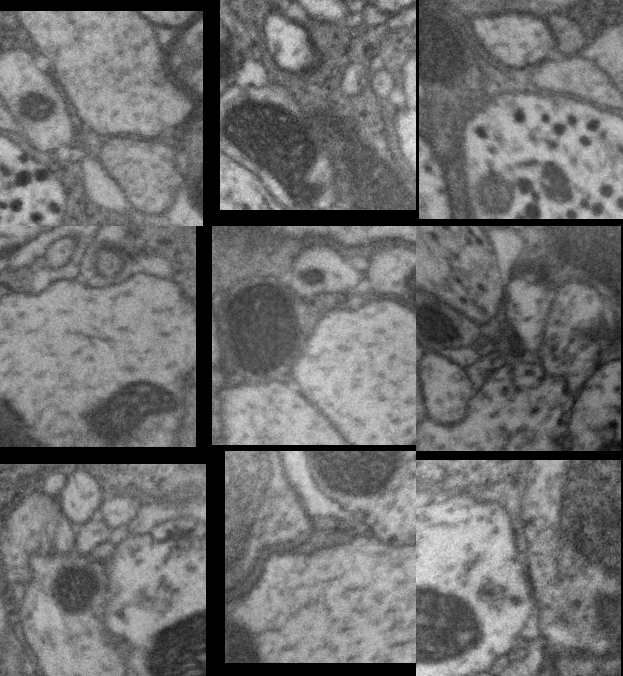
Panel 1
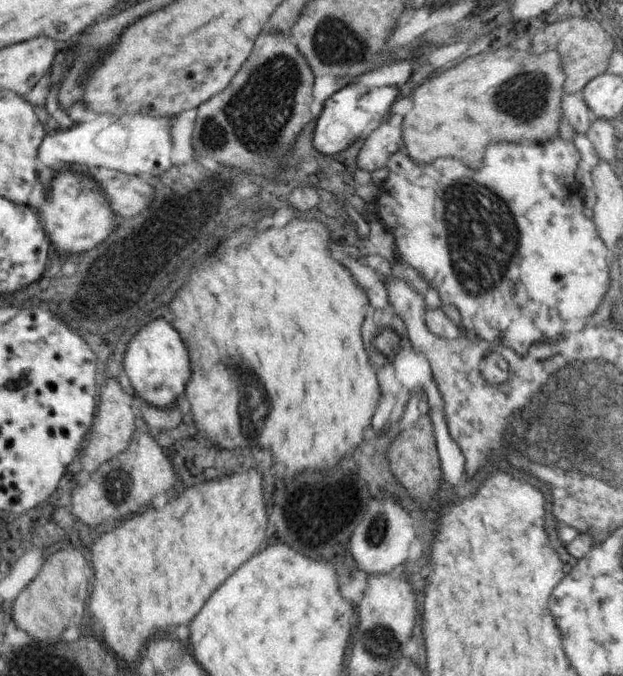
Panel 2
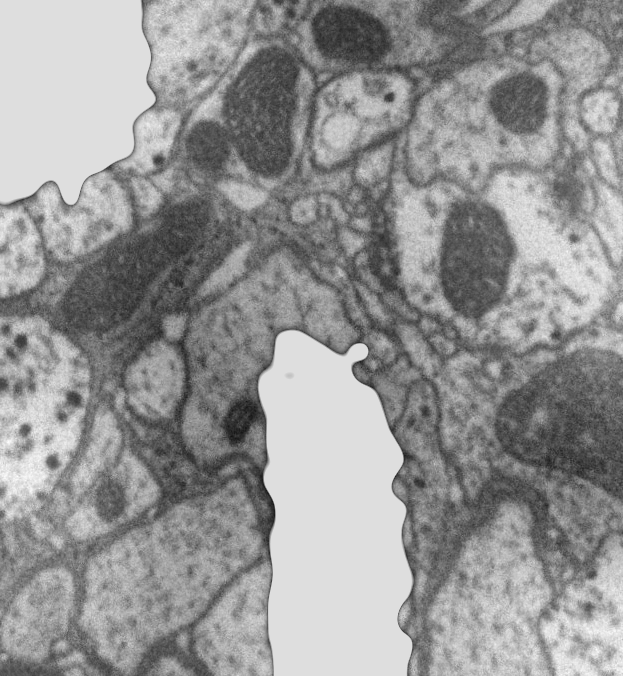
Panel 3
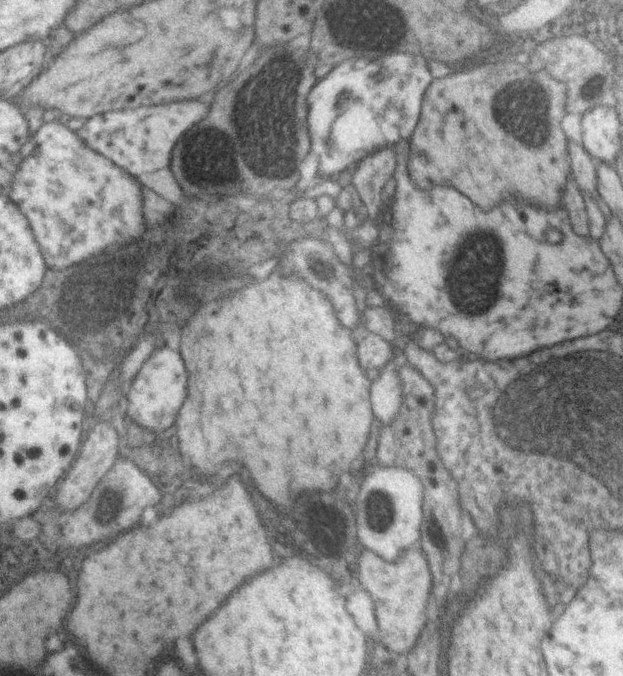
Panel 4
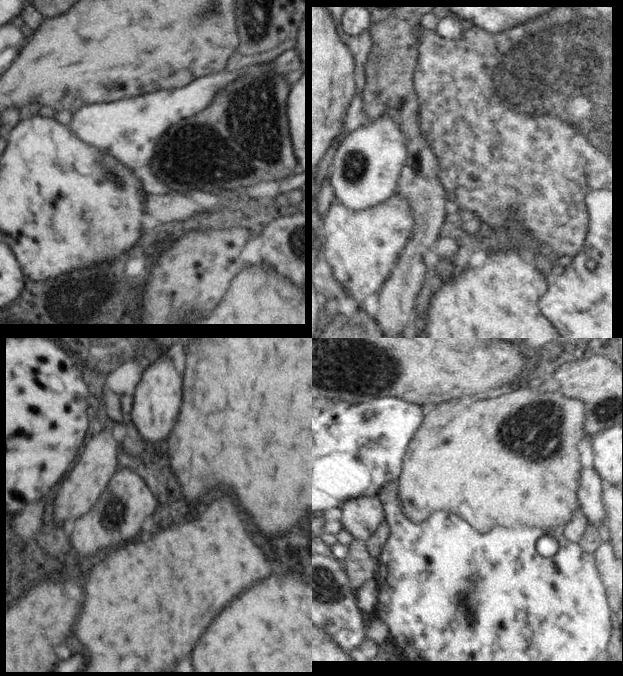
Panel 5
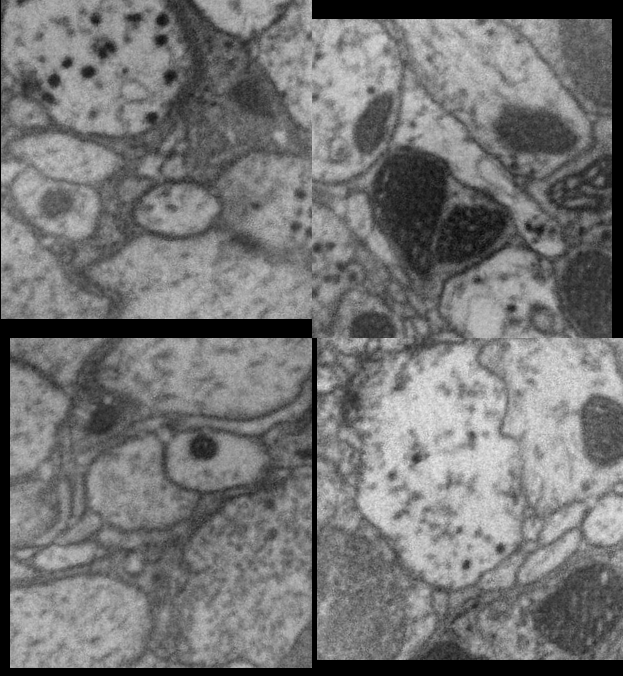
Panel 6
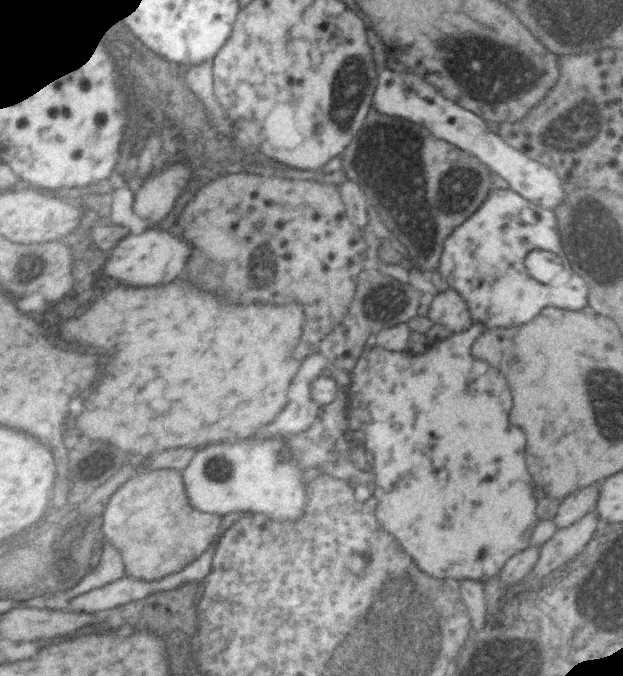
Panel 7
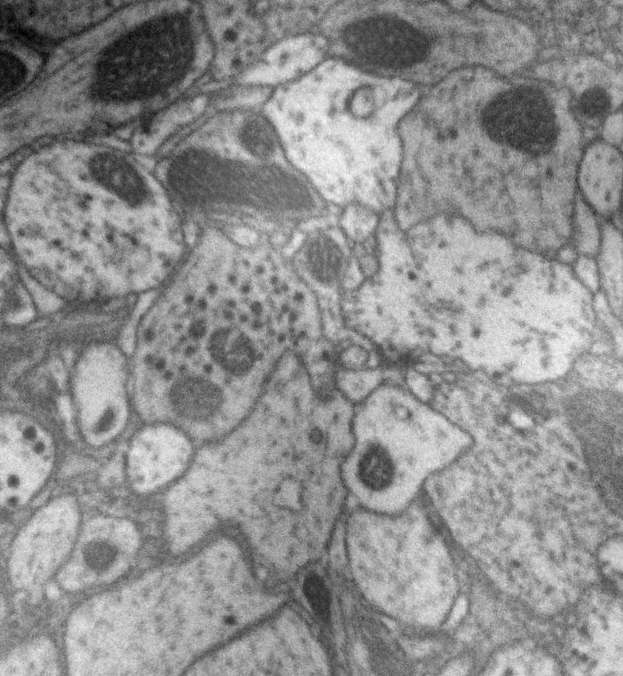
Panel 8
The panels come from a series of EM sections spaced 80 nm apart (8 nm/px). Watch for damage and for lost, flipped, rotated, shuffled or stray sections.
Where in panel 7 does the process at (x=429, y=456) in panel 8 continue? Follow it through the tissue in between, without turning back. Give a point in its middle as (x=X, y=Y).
(x=254, y=476)

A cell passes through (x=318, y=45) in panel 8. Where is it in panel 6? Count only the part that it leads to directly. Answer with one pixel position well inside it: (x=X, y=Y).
(x=424, y=126)

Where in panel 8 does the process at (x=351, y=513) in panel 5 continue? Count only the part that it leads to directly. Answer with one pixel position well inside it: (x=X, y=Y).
(x=356, y=223)

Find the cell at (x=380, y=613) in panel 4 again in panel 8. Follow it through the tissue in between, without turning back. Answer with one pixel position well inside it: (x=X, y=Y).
(x=406, y=571)

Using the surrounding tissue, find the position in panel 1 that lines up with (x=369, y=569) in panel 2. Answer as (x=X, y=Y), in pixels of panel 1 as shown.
(x=344, y=288)

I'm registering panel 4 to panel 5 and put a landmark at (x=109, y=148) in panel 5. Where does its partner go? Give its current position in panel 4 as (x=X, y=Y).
(x=124, y=155)

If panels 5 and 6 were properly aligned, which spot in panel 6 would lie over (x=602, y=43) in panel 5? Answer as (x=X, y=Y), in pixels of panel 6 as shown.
(x=385, y=602)

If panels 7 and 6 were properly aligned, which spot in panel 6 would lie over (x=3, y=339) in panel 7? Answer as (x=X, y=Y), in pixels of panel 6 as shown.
(x=8, y=272)

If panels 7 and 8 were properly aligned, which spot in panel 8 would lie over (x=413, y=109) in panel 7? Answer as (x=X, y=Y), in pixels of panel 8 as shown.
(x=167, y=133)

